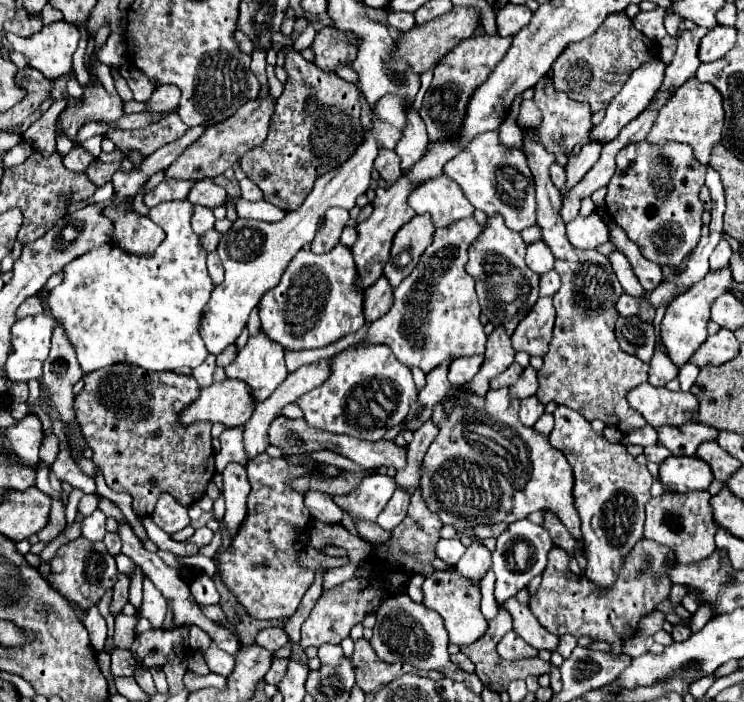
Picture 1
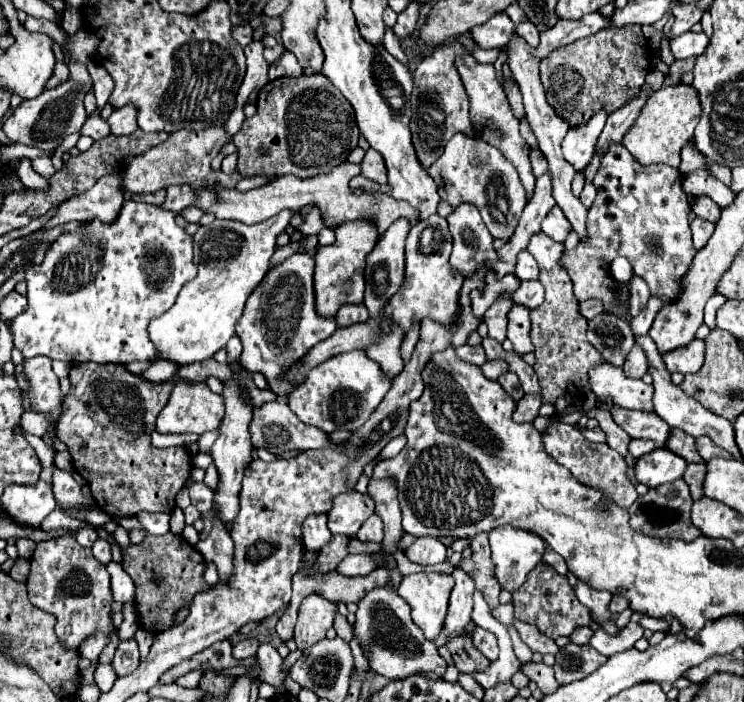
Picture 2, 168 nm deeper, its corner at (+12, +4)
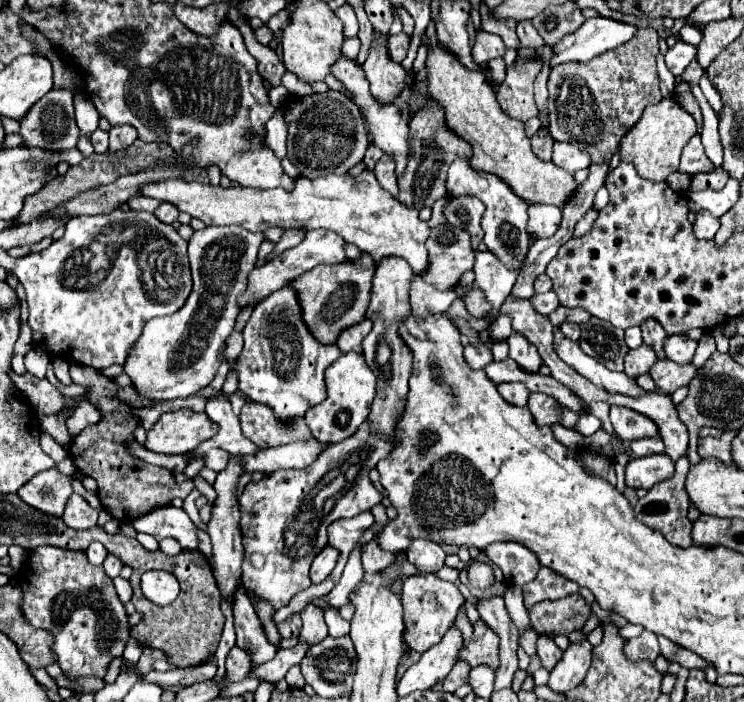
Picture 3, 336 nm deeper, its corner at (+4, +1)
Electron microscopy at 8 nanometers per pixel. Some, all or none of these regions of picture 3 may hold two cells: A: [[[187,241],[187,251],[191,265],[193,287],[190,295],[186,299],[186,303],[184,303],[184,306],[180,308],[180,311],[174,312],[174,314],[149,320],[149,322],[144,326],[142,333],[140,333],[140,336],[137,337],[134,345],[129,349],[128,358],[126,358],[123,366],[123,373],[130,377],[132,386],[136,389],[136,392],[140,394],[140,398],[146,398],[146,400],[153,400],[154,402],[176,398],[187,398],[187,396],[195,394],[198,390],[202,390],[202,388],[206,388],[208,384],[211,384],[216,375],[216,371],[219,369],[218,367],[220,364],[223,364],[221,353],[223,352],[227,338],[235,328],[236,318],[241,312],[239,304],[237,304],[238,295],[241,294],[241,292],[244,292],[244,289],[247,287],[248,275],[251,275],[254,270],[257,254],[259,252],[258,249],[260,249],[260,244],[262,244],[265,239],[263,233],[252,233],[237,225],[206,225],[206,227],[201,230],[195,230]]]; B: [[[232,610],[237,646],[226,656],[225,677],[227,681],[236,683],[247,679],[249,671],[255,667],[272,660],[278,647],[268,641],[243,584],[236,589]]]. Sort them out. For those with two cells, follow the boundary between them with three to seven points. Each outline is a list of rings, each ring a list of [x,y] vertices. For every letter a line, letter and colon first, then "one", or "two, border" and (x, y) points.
A: one
B: two, border (236, 647), (240, 647), (248, 656), (249, 670)

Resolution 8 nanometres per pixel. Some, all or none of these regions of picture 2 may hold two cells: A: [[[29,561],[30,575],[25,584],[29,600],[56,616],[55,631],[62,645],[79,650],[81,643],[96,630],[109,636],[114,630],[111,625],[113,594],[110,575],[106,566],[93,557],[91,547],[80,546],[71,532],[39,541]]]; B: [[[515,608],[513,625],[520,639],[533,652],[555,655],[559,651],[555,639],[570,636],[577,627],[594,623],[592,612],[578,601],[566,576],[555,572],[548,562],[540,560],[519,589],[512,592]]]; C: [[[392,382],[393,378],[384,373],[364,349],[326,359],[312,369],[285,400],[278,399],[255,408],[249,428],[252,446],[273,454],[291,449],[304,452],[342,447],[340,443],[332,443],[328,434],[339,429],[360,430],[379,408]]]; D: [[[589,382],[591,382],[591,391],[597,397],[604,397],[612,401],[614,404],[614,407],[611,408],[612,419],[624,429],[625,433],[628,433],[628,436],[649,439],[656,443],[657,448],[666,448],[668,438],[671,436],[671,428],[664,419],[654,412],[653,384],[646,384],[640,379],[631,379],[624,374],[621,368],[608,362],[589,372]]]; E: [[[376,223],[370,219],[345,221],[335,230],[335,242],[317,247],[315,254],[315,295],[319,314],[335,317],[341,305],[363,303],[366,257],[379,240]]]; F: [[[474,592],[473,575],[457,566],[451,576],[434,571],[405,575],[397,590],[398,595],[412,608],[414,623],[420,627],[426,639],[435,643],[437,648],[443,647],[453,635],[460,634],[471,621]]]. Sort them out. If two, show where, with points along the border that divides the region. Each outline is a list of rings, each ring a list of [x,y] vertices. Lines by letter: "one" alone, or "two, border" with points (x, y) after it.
A: one
B: two, border (514, 618), (519, 618), (533, 624), (540, 631), (554, 639)
C: two, border (285, 400), (287, 406), (303, 422), (328, 433)
D: two, border (614, 405), (634, 409), (653, 412)
E: one
F: two, border (451, 576), (454, 584), (449, 595), (447, 615), (441, 633), (433, 642)

